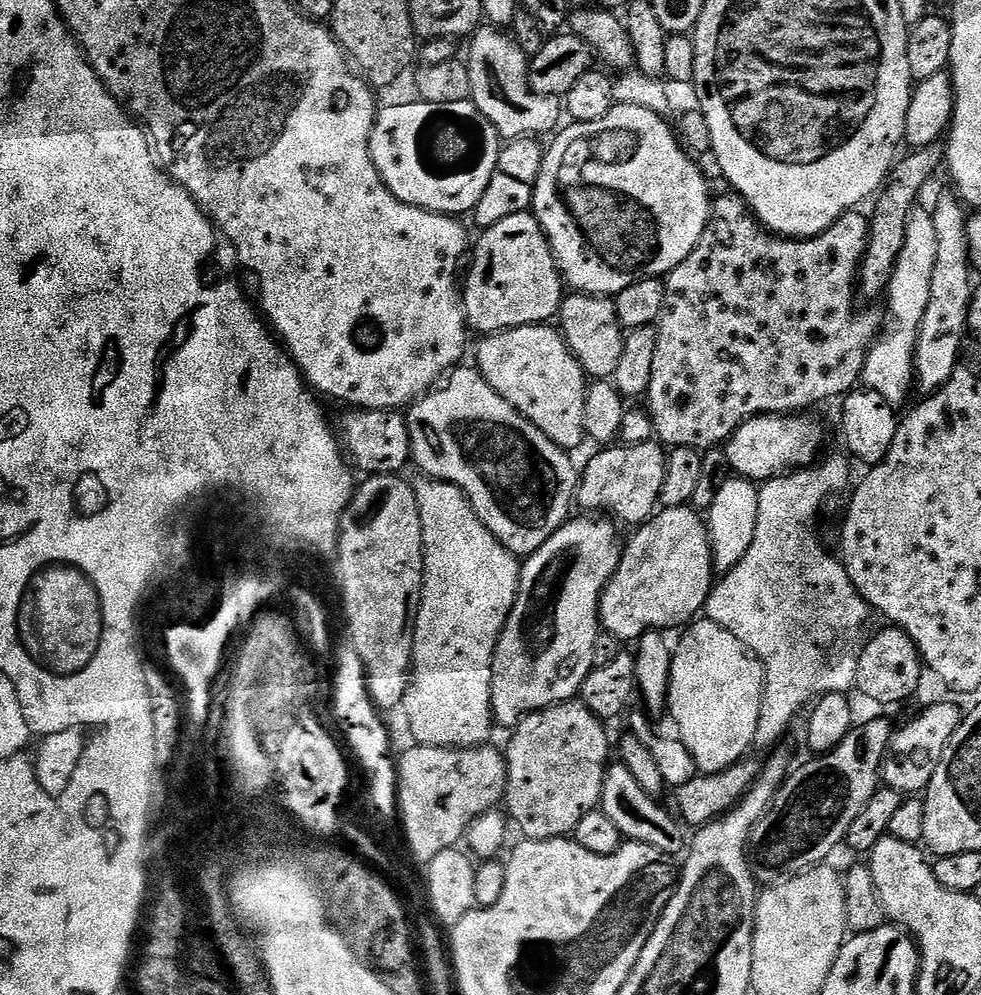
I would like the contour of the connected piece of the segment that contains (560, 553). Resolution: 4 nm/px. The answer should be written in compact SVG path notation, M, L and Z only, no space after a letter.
M584 518L588 520L569 519L561 526L552 537L548 539L533 556L527 557L523 561L520 570L520 585L518 586L518 594L514 606L508 615L508 621L504 623L502 634L498 638L498 646L494 654L494 662L492 663L492 718L497 725L508 724L507 726L515 726L519 724L520 717L528 716L532 712L541 712L543 708L553 708L555 704L563 704L566 700L579 697L582 682L586 682L586 678L596 668L594 662L594 646L602 633L602 625L600 622L600 599L604 593L604 588L610 582L610 578L618 570L620 558L622 555L622 540L616 537L617 525L608 518Z

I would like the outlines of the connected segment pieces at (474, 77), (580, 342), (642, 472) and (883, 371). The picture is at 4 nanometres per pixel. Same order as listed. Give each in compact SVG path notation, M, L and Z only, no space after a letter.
M481 26L472 33L470 37L468 52L466 57L468 73L470 74L470 90L472 103L490 118L490 122L501 134L501 137L508 140L518 140L521 138L544 138L544 135L555 133L561 127L560 112L562 116L562 104L557 97L534 94L528 81L528 62L530 56L524 53L515 36L509 34L500 26Z
M583 294L565 295L558 313L559 320L559 331L576 361L584 367L584 375L593 381L615 377L626 335L626 329L620 325L615 299Z
M659 442L647 444L630 444L627 446L608 446L600 452L585 468L578 480L575 503L585 508L588 514L607 514L613 521L621 525L639 526L651 520L660 504L662 482L666 482L666 462L668 452L665 445Z
M928 210L920 211L913 211L908 220L902 254L888 283L887 319L883 321L882 331L877 336L876 343L868 351L862 377L863 387L874 390L874 394L882 394L882 398L886 398L886 402L894 406L901 406L900 404L907 402L908 384L910 388L914 380L912 359L916 353L916 339L922 326L922 314L926 314L926 302L930 298L930 277L934 274L934 258L938 255L938 238L934 234L932 213Z

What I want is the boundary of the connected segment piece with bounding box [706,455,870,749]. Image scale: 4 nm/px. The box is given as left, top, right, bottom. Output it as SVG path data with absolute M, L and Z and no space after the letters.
M841 456L830 457L817 468L805 466L785 472L759 485L758 527L754 530L754 542L750 542L750 550L746 550L742 562L713 583L712 593L708 595L707 619L734 634L741 646L763 664L764 693L758 717L757 749L774 747L787 734L796 715L805 707L804 712L824 693L847 693L856 683L857 653L853 651L845 656L832 656L832 651L844 639L854 639L856 631L867 626L870 609L862 594L858 594L854 582L850 582L850 574L846 574L843 560L833 553L832 557L820 545L820 536L816 533L816 519L824 503L839 492L849 491L849 461Z

